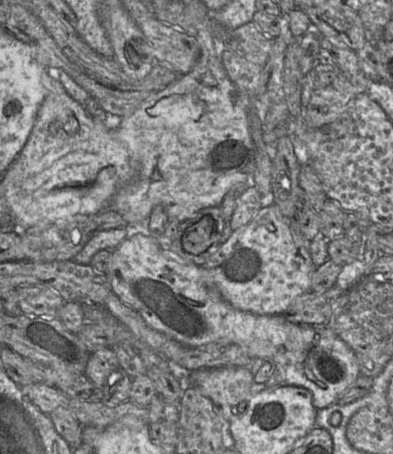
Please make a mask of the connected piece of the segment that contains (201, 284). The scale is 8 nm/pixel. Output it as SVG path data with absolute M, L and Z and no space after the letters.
M141 232L135 233L134 235L127 237L117 248L112 250L111 263L106 275L112 291L121 301L135 309L152 328L164 333L189 348L198 347L212 342L240 345L251 357L270 361L275 365L275 367L282 370L282 376L285 380L285 384L308 389L312 393L313 406L317 410L337 404L341 395L358 379L359 376L361 376L359 364L353 350L334 331L327 328L326 325L293 323L285 319L283 316L258 315L232 307L221 297L216 288L211 284L209 281L209 274L202 269L202 267L199 267L192 262L182 260L178 256L163 250L158 244L157 239L150 234L144 234Z

